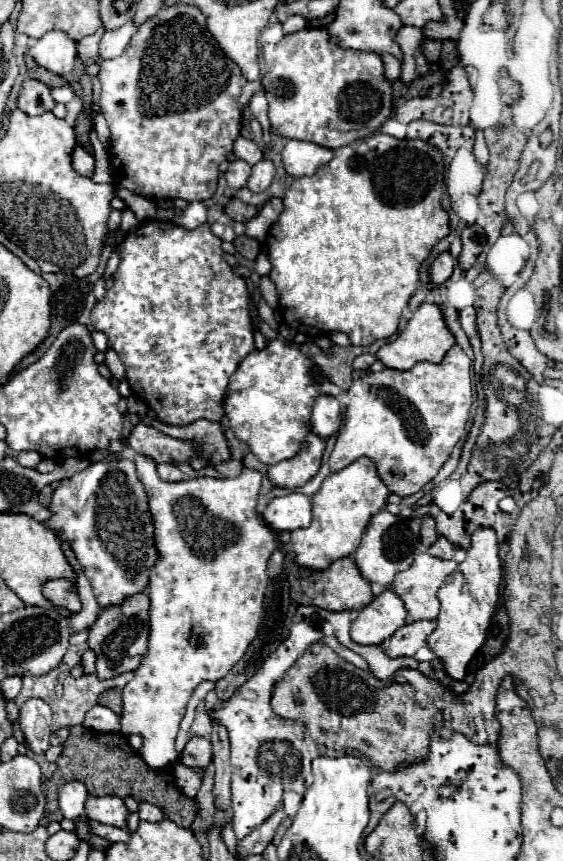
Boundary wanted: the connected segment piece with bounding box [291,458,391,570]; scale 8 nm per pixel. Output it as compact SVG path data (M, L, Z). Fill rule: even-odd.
M359 458L347 468L333 472L313 494L313 520L307 528L291 532L291 544L295 552L295 562L305 568L325 570L339 558L345 558L357 550L361 534L367 528L369 520L383 510L389 498L389 490L381 476L377 474L375 464L369 458Z

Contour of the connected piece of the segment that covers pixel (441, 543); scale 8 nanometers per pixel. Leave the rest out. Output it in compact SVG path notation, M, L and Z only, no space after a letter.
M439 536L437 542L427 550L431 556L437 556L437 558L443 558L443 560L451 560L453 558L453 546L443 538Z

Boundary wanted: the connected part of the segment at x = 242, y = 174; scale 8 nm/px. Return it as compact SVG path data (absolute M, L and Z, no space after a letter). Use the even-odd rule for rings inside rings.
M233 160L229 164L229 170L225 172L225 180L227 180L229 188L233 188L233 190L239 190L239 188L247 186L249 176L251 176L251 166L245 164L243 160Z

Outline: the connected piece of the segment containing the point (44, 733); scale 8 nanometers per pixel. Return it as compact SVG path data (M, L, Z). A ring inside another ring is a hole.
M29 698L21 706L19 726L33 752L47 752L51 738L51 706L45 700Z

